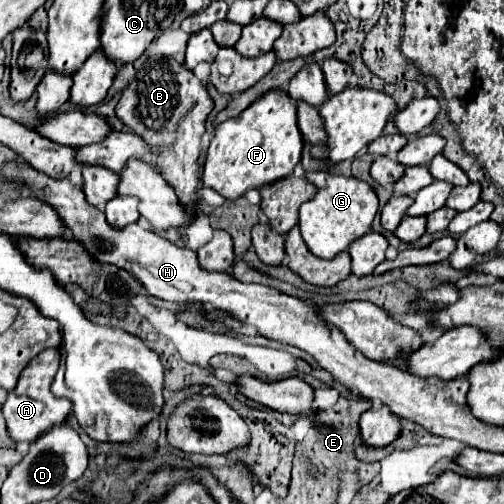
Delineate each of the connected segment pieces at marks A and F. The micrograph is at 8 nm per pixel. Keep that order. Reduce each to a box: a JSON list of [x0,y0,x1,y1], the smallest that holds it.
[[2,350,70,442],[202,90,304,200]]

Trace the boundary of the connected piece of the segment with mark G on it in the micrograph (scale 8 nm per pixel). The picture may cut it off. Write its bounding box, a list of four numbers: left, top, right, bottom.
[300,174,378,258]

